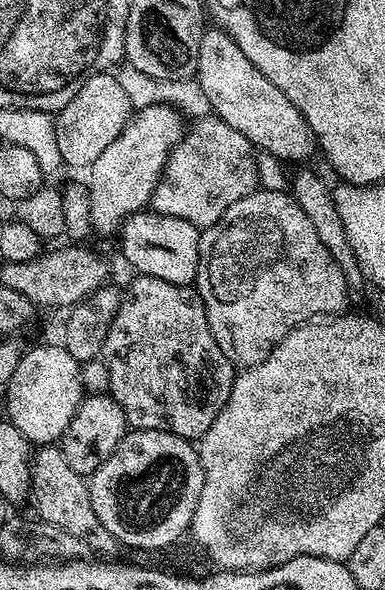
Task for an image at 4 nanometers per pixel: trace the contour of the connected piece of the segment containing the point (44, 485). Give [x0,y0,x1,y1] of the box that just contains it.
[30,445,120,557]

